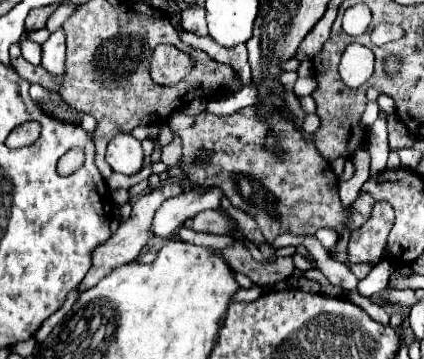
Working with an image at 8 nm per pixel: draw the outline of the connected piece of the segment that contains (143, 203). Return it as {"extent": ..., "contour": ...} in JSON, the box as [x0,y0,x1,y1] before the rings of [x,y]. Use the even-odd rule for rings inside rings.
{"extent":[77,182,183,292],"contour":[[[171,182],[171,184],[165,184],[163,188],[155,188],[153,192],[149,192],[149,194],[145,194],[145,196],[139,196],[137,200],[133,200],[133,202],[131,202],[133,208],[131,208],[129,218],[125,218],[125,220],[119,224],[117,232],[111,234],[111,238],[109,238],[107,242],[103,242],[101,246],[97,246],[97,248],[91,252],[91,268],[89,268],[87,276],[83,278],[83,282],[79,284],[77,290],[79,290],[79,292],[85,292],[85,290],[89,290],[91,286],[95,286],[95,284],[99,282],[99,278],[103,278],[103,274],[105,274],[107,270],[111,270],[111,268],[115,268],[115,266],[121,266],[121,264],[127,264],[127,262],[135,262],[137,256],[139,256],[139,252],[143,250],[143,246],[151,240],[149,226],[151,226],[151,218],[153,218],[155,210],[161,206],[163,200],[167,200],[167,196],[171,198],[173,194],[179,194],[179,192],[183,192],[181,184],[179,184],[179,182]]]}

